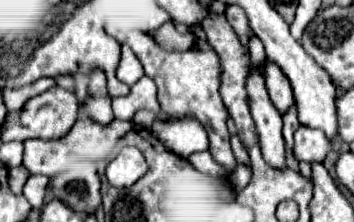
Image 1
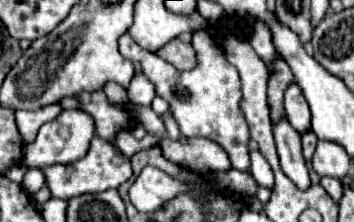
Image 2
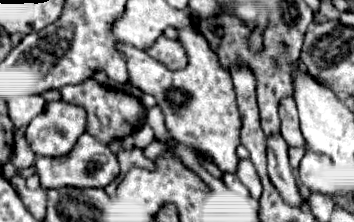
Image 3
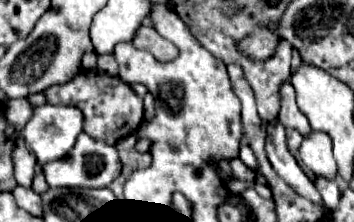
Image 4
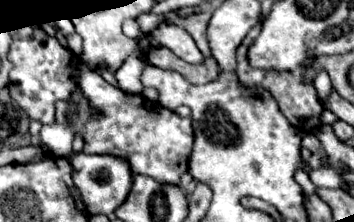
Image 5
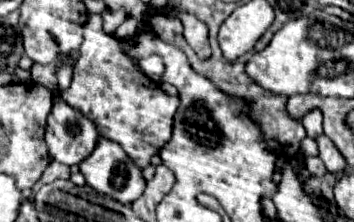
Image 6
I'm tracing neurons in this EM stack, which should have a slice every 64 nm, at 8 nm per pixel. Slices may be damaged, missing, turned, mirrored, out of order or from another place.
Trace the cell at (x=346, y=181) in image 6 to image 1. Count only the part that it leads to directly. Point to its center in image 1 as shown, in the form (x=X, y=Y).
(x=311, y=145)

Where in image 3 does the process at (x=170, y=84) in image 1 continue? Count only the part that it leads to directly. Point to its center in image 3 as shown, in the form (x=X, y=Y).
(x=200, y=107)

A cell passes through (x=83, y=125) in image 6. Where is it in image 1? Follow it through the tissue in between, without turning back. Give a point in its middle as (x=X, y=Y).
(x=50, y=116)

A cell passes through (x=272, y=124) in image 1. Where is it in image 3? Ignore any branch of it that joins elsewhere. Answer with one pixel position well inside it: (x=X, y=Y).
(x=281, y=175)

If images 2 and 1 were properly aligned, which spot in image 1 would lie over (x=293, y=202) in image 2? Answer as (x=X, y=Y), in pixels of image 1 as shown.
(x=270, y=193)

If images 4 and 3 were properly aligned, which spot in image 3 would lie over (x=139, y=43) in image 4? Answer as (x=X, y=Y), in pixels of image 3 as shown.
(x=150, y=51)

